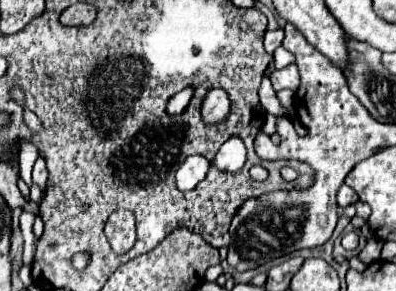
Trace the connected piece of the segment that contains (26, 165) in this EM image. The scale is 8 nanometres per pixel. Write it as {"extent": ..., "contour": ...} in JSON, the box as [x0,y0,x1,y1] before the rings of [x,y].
{"extent":[19,142,39,188],"contour":[[[21,142],[19,148],[20,177],[24,180],[27,186],[29,186],[29,188],[33,186],[32,168],[38,156],[39,152],[33,144]]]}

